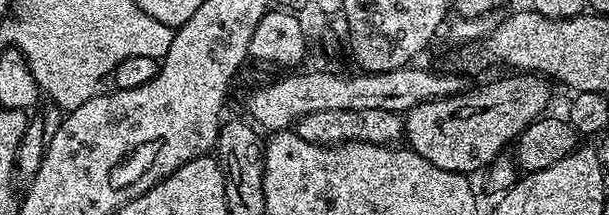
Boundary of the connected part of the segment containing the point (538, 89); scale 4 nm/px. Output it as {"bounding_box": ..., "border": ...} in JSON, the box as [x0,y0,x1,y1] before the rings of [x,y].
{"bounding_box":[403,71,552,175],"border":[[[515,71],[504,81],[491,81],[480,89],[468,88],[461,93],[441,99],[429,99],[425,103],[417,103],[405,114],[403,131],[406,144],[421,159],[429,159],[435,167],[443,171],[475,175],[475,172],[486,170],[496,157],[504,152],[507,144],[520,137],[533,122],[548,112],[547,104],[551,101],[552,82],[534,71]]]}

